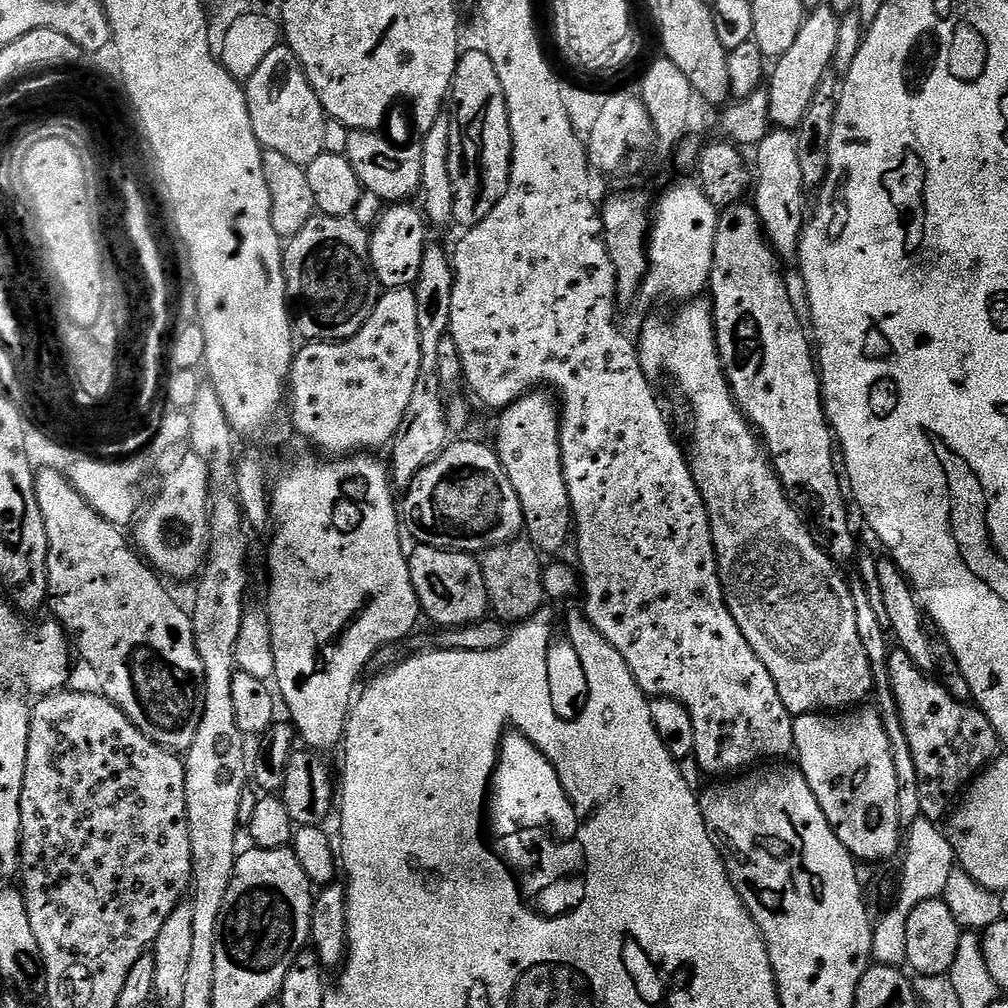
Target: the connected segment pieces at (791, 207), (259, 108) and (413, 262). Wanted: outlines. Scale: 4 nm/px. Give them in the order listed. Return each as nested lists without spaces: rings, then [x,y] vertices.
[[[773,127],[762,138],[762,142],[755,145],[756,164],[754,160],[754,207],[764,224],[764,232],[772,241],[781,259],[792,259],[799,253],[800,235],[804,232],[806,223],[806,208],[804,212],[804,179],[798,162],[798,138],[795,131],[787,128]]]
[[[281,42],[266,54],[258,70],[246,83],[250,126],[258,138],[261,149],[282,154],[290,162],[307,166],[323,154],[322,134],[326,134],[326,113],[318,94],[310,86],[294,50]]]
[[[396,202],[385,207],[380,221],[371,229],[369,248],[371,250],[371,266],[376,280],[386,290],[413,287],[421,272],[422,254],[430,243],[429,225],[425,214],[419,207],[411,208],[408,202]]]

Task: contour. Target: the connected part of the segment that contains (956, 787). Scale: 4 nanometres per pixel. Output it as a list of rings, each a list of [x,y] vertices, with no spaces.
[[[889,651],[888,673],[892,693],[902,718],[902,730],[906,730],[906,742],[910,742],[910,754],[914,754],[914,766],[918,770],[920,815],[931,821],[943,821],[953,811],[958,797],[971,785],[977,773],[997,759],[1002,748],[1000,739],[984,712],[971,703],[951,696],[939,679],[933,678],[927,672],[921,672],[904,652]]]

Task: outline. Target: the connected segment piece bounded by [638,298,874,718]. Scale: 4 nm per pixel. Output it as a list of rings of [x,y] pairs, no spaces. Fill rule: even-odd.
[[[697,298],[677,308],[680,309],[669,324],[664,320],[645,322],[638,339],[640,365],[653,382],[659,381],[659,376],[665,372],[692,407],[696,429],[692,432],[690,467],[706,502],[726,606],[730,614],[734,614],[738,630],[742,630],[746,642],[750,642],[750,650],[754,650],[754,654],[762,658],[762,666],[770,670],[782,706],[786,706],[791,716],[824,714],[829,710],[848,710],[863,705],[867,701],[864,699],[867,696],[869,699],[874,692],[872,667],[862,647],[862,638],[858,638],[858,618],[854,618],[849,581],[840,577],[837,561],[816,543],[811,527],[784,493],[756,429],[741,414],[732,397],[720,351],[716,349],[716,323],[712,321],[711,303]]]

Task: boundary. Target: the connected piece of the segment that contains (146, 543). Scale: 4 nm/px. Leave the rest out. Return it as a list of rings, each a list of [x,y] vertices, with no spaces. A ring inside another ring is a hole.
[[[191,450],[185,452],[185,456],[161,478],[160,493],[153,498],[152,505],[144,512],[144,517],[142,512],[134,524],[134,529],[136,528],[134,544],[139,555],[143,556],[157,573],[165,577],[173,576],[176,580],[188,580],[192,575],[193,577],[197,575],[202,564],[202,541],[210,531],[208,465],[202,462],[202,458],[198,458],[196,452]],[[168,524],[184,524],[185,530],[188,531],[188,541],[175,548],[171,538],[168,537]]]

